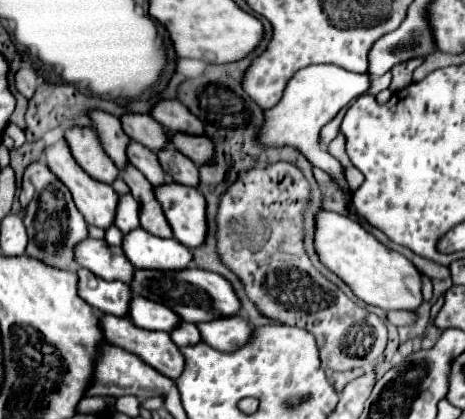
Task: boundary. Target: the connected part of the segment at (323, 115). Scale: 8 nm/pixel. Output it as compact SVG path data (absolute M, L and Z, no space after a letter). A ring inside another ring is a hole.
M309 65L295 73L295 77L289 81L285 89L285 97L273 109L265 111L267 123L265 123L265 137L261 137L261 141L265 141L265 145L293 145L301 149L315 167L325 169L345 191L349 191L343 175L345 171L343 165L335 157L325 153L325 149L317 145L317 139L319 129L325 123L329 123L353 99L365 95L369 87L371 87L369 73L353 73L339 65Z

